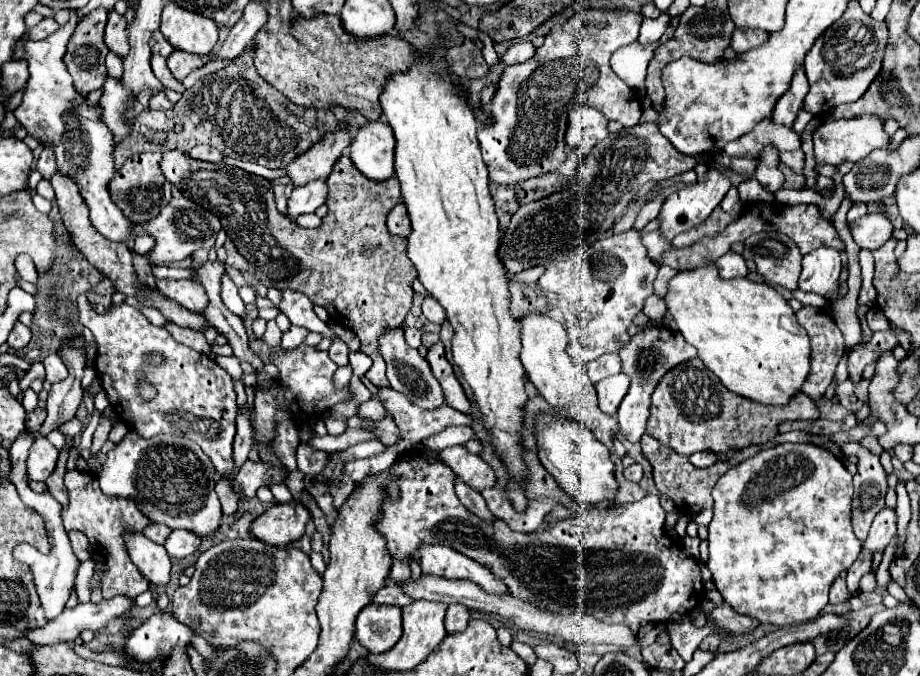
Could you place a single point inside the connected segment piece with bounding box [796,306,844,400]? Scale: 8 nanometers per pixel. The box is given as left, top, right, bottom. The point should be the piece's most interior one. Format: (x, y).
(827, 341)

